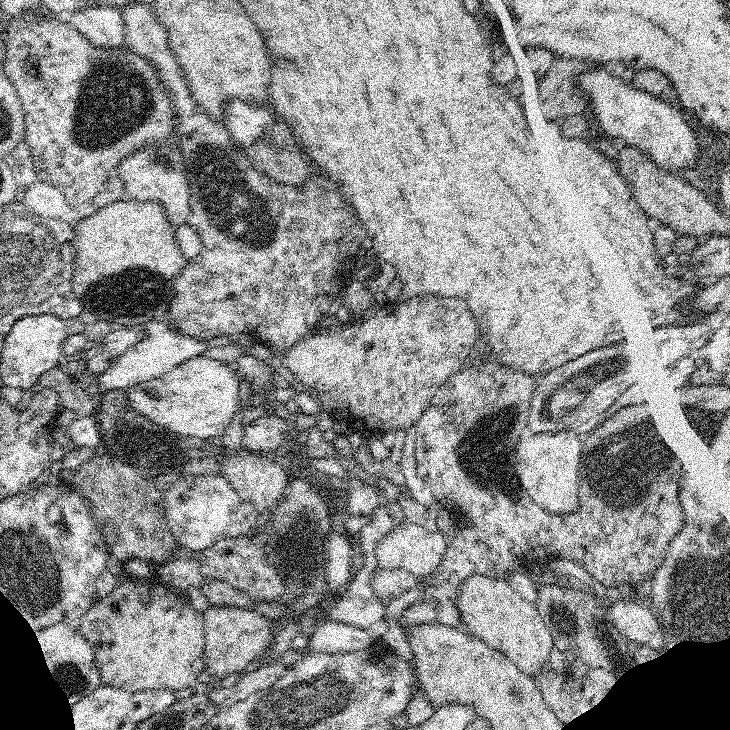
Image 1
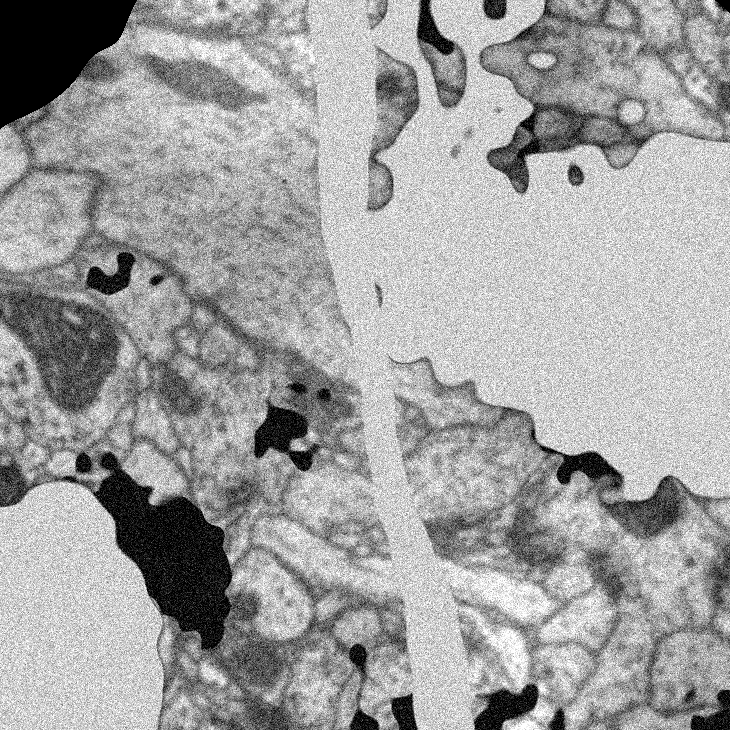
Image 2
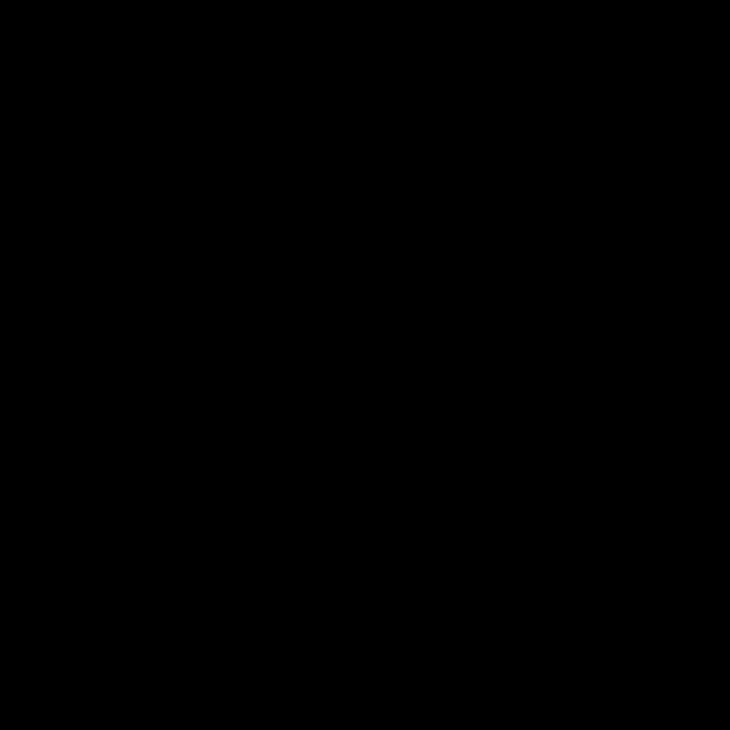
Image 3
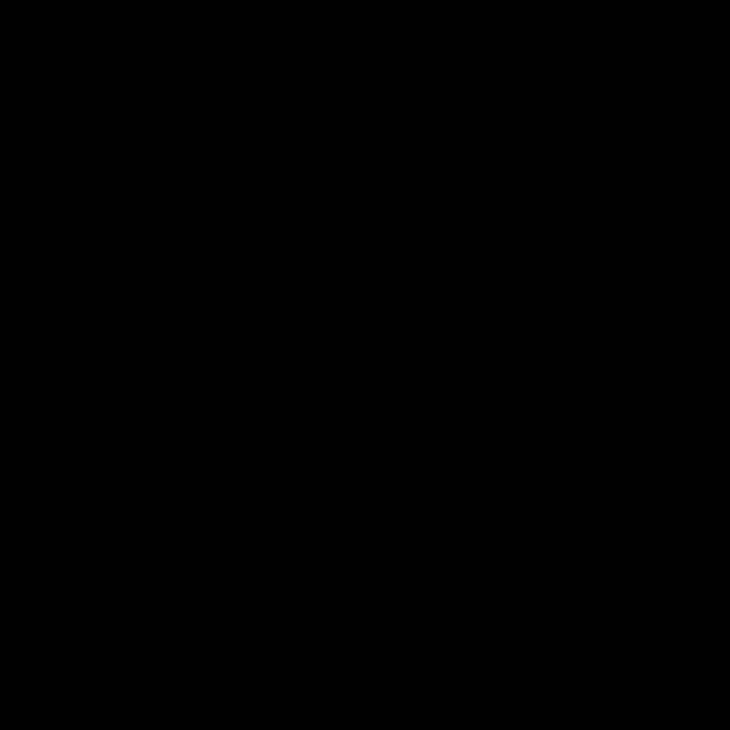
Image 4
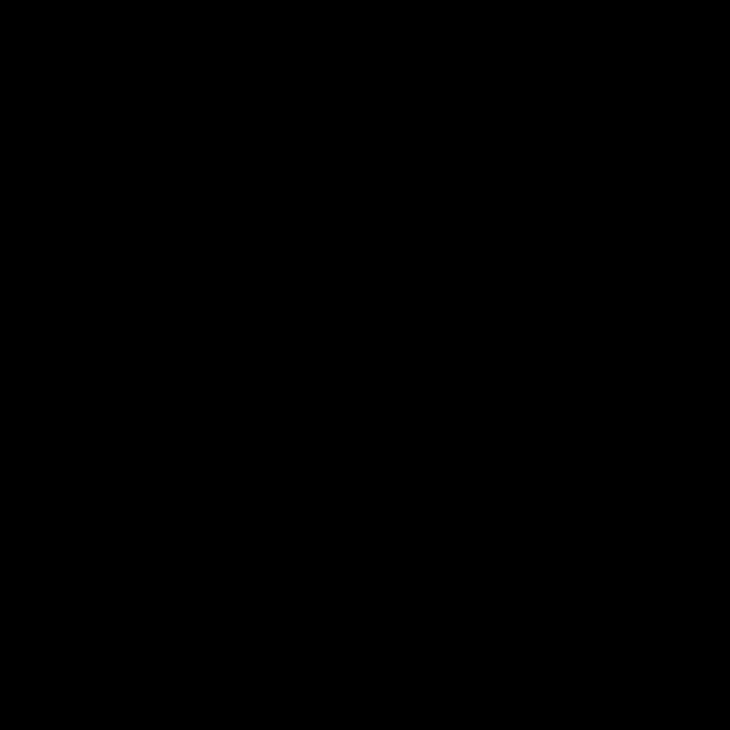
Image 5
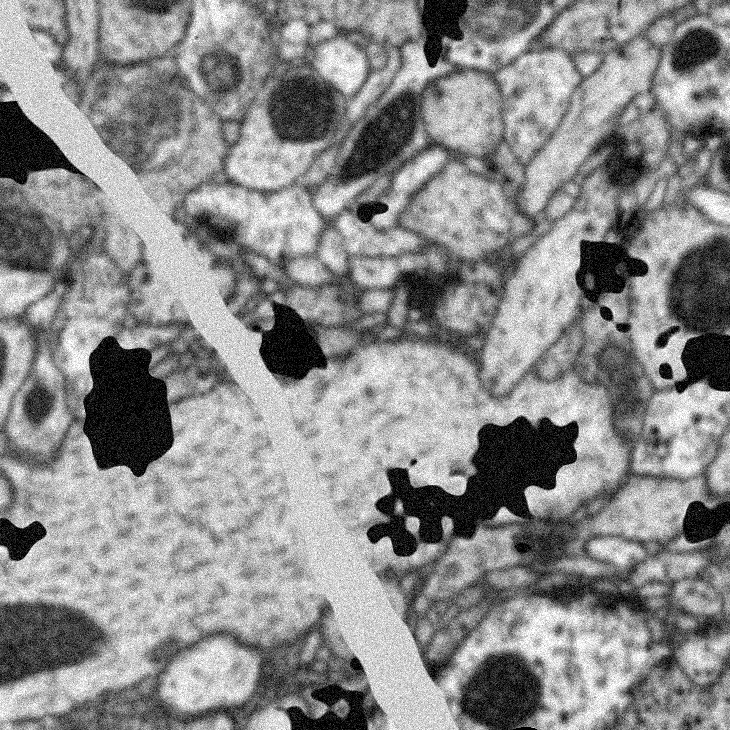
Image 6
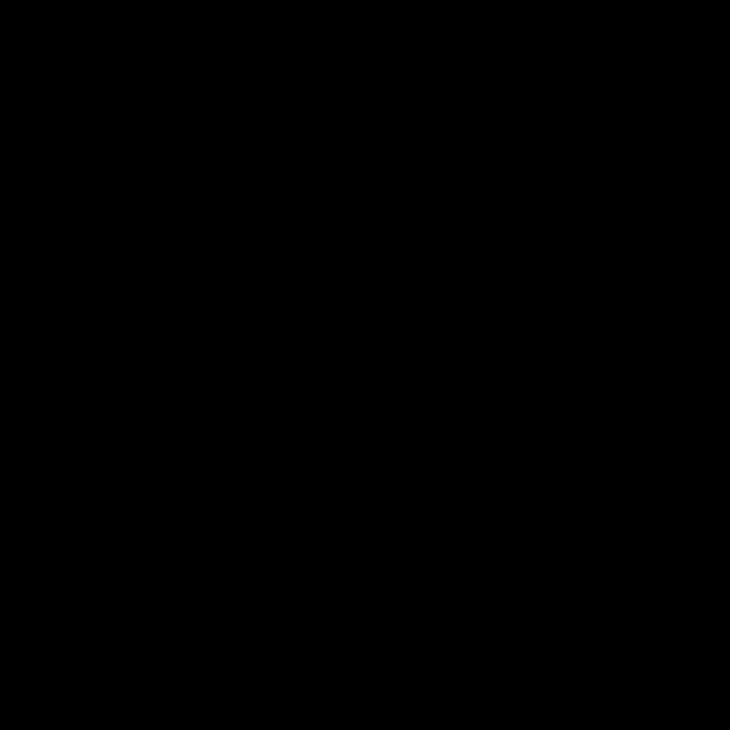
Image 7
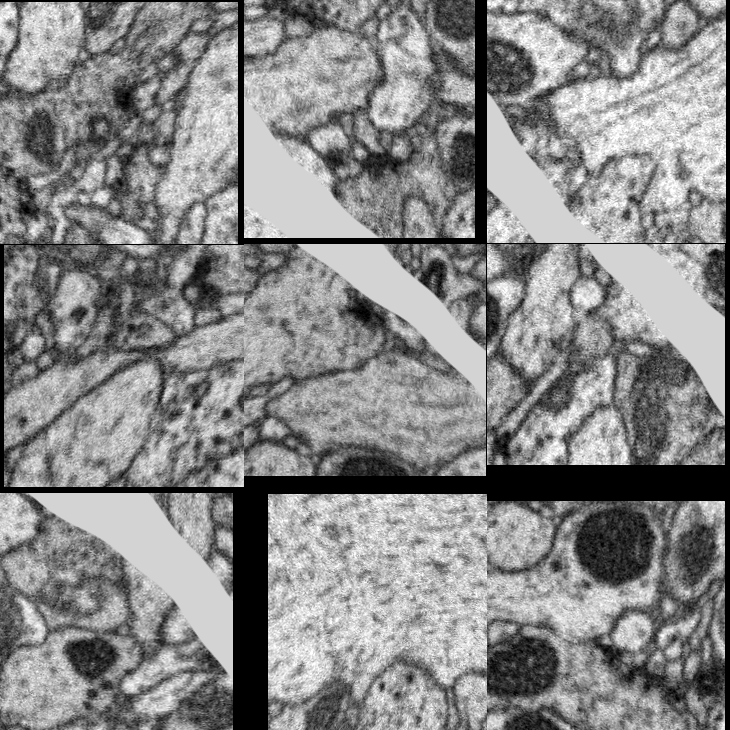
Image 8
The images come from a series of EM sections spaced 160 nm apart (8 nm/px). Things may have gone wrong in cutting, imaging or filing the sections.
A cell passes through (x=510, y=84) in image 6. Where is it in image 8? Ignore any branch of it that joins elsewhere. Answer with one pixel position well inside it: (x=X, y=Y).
(x=225, y=271)

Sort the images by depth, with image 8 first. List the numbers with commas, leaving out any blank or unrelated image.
8, 6, 2, 1

